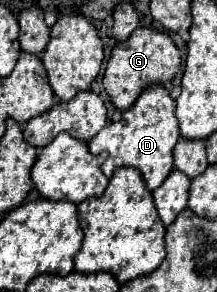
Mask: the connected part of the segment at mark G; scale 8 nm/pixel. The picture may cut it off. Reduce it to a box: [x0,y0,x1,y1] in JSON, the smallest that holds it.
[103,26,181,110]

